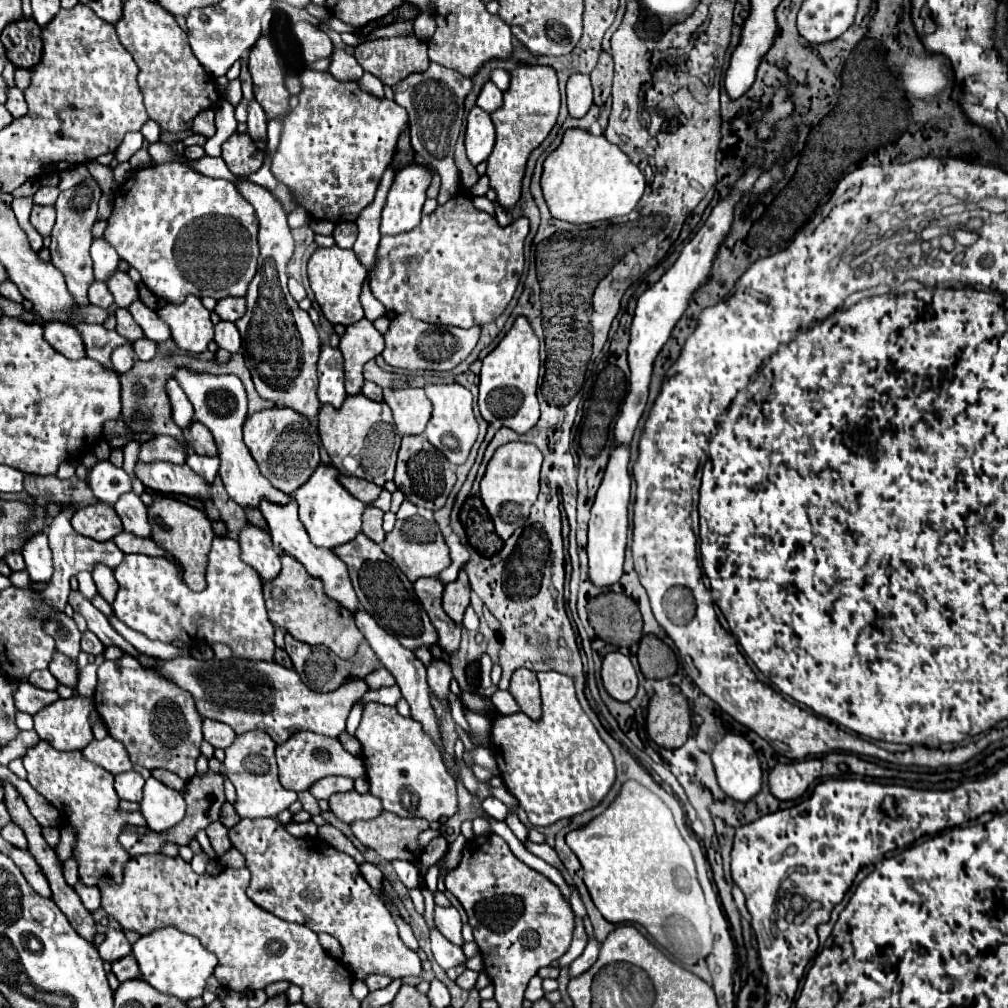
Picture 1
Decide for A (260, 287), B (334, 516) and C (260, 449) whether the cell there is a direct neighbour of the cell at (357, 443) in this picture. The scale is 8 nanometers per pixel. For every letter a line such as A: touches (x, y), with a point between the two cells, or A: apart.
A: touches (317, 414)
B: touches (336, 467)
C: touches (317, 432)

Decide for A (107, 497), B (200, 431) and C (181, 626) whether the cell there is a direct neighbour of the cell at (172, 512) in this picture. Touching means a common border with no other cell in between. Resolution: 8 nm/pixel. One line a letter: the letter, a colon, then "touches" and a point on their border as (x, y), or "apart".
A: apart
B: apart
C: touches (205, 570)

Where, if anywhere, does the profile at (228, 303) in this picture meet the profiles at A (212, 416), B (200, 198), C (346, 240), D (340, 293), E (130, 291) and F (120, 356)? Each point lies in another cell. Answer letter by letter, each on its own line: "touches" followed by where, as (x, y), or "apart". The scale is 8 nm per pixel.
A: apart
B: touches (231, 296)
C: apart
D: apart
E: apart
F: apart

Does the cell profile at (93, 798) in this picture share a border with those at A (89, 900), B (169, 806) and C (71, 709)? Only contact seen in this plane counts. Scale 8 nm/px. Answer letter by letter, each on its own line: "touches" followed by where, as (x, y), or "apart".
A: touches (88, 884)
B: touches (143, 816)
C: touches (59, 748)

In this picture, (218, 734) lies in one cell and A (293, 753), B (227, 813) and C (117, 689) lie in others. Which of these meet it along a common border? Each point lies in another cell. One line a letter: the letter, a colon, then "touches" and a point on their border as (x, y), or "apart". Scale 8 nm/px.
A: apart
B: apart
C: touches (201, 728)

